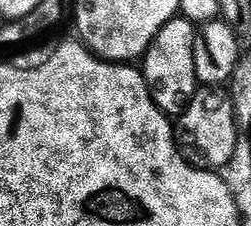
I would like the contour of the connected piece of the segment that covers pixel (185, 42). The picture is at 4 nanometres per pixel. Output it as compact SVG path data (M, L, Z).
M177 16L169 20L157 32L153 44L141 59L143 78L147 81L147 87L151 89L153 100L160 110L168 116L178 116L183 113L191 97L197 89L195 76L195 31L196 23L188 18Z

